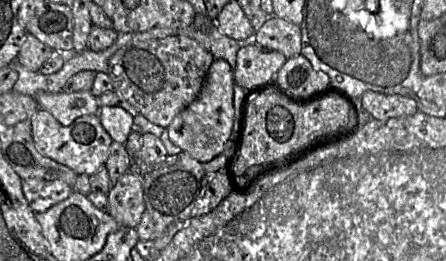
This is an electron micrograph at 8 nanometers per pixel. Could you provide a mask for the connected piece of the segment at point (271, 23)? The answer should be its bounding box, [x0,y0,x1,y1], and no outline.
[255,16,301,59]

